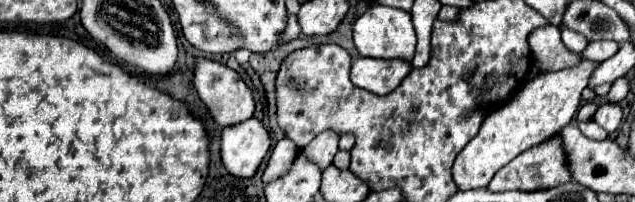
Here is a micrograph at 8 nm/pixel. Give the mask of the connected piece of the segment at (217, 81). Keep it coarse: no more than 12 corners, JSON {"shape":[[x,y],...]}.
{"shape":[[195,60],[193,84],[227,128],[253,118],[251,88],[225,64]]}

